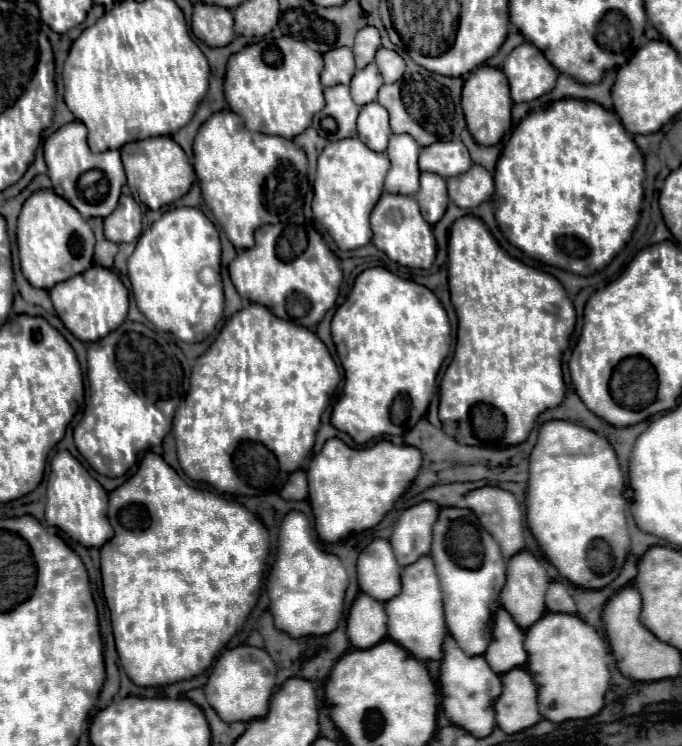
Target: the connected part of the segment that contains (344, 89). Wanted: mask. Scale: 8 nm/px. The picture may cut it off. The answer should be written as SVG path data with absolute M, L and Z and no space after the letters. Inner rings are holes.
M344 84L324 88L324 98L326 106L312 120L312 126L318 130L318 134L326 140L342 140L348 136L356 136L356 116L360 112L360 106L356 106L350 98L350 88ZM324 118L332 118L336 122L334 132L322 126Z

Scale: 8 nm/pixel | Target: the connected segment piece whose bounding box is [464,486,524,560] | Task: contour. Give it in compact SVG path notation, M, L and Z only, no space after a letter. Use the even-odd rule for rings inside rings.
M482 486L470 490L464 500L466 508L476 512L480 524L484 524L484 528L496 536L496 542L500 544L502 556L506 560L524 548L522 510L514 494L496 486Z

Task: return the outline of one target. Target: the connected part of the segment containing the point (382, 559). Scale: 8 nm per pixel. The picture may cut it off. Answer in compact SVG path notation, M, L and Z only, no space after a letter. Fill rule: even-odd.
M376 538L358 556L358 586L364 594L386 602L400 592L400 566L388 540Z

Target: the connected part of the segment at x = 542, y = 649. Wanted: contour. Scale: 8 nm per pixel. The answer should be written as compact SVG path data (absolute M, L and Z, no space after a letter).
M546 612L526 630L524 648L528 652L526 668L538 690L538 708L546 720L564 722L600 712L610 684L610 670L606 664L608 648L590 624L574 614Z

